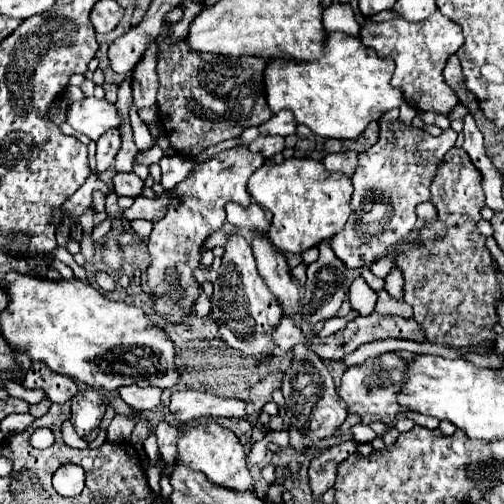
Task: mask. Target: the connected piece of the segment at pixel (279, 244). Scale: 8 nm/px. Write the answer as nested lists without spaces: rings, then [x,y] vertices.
[[[285,159],[281,165],[263,163],[247,183],[253,201],[273,213],[269,239],[279,251],[303,253],[317,247],[347,223],[353,195],[351,179],[345,173],[329,173],[321,161],[315,159]]]

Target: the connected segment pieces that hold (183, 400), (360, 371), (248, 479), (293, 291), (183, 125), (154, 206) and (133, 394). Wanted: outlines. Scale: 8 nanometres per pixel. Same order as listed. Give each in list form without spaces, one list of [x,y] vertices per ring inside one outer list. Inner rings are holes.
[[[177,391],[171,395],[171,413],[181,421],[193,421],[199,417],[231,417],[243,419],[247,405],[241,399],[221,399],[201,391]]]
[[[383,353],[375,359],[367,359],[363,365],[355,365],[349,367],[343,377],[341,377],[341,385],[339,385],[339,395],[343,397],[343,401],[349,401],[349,413],[357,413],[363,419],[363,425],[371,425],[375,421],[387,423],[391,425],[393,419],[397,417],[399,411],[405,411],[397,401],[395,401],[395,393],[399,391],[399,381],[403,381],[403,373],[399,369],[399,365],[403,365],[403,359],[395,353]]]
[[[215,421],[199,423],[181,435],[177,461],[189,465],[195,471],[205,473],[207,481],[211,481],[213,485],[241,491],[241,493],[243,491],[253,493],[253,489],[255,489],[253,477],[251,477],[249,467],[247,467],[247,453],[243,449],[243,445],[239,443],[239,437]]]
[[[253,237],[253,253],[257,259],[259,275],[265,279],[269,291],[279,301],[285,317],[299,315],[301,293],[289,275],[285,257],[269,243],[267,237]]]
[[[177,41],[169,49],[163,49],[157,61],[159,91],[157,109],[163,131],[167,133],[173,149],[189,159],[199,157],[209,147],[223,143],[231,137],[239,137],[247,127],[259,127],[271,117],[263,93],[263,69],[261,57],[215,57],[211,53],[191,53],[185,41]]]
[[[163,193],[157,199],[147,199],[147,197],[141,195],[133,201],[133,205],[129,209],[123,211],[123,217],[127,221],[135,221],[135,219],[157,221],[159,217],[163,217],[167,205],[169,205],[169,193]]]
[[[127,385],[123,389],[119,389],[119,395],[121,399],[139,409],[139,411],[149,411],[149,409],[155,409],[161,401],[161,389],[159,387],[137,387],[137,385]]]

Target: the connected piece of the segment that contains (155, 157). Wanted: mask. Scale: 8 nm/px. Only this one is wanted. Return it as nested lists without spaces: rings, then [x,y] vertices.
[[[151,147],[151,149],[147,149],[147,151],[139,151],[139,153],[135,155],[135,163],[143,163],[143,165],[149,167],[149,165],[157,163],[161,157],[163,157],[161,147]]]

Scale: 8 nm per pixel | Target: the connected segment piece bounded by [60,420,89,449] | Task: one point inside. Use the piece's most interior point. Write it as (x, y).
(68, 433)

